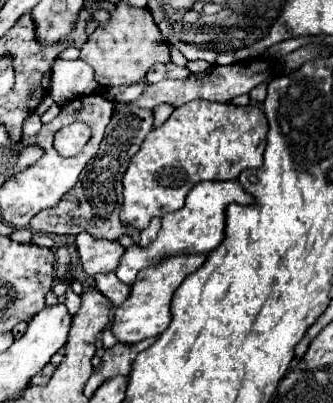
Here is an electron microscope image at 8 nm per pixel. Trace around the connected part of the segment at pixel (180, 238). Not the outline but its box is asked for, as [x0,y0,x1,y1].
[116,180,252,284]

